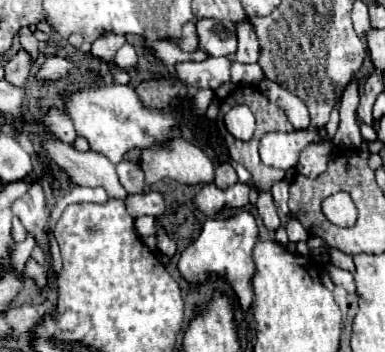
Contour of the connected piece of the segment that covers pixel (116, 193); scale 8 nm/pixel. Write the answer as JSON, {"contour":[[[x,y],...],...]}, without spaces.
{"contour":[[[49,140],[41,146],[77,186],[101,186],[107,190],[109,198],[119,200],[125,200],[129,196],[129,192],[119,184],[115,166],[103,154],[97,154],[93,150],[77,152],[71,144],[65,144],[61,140]]]}

